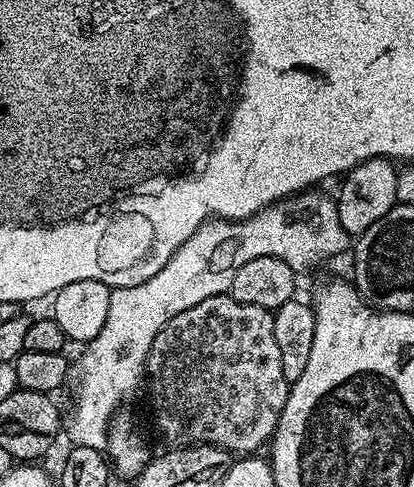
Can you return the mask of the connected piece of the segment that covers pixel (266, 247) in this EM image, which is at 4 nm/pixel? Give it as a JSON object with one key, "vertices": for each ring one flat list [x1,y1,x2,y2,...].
{"vertices":[[308,189,289,199,283,199,274,203,272,207,251,215,248,219,209,219,201,224,197,233,169,257,165,269,149,281,132,287,117,287,112,290,109,297,109,313,105,316,105,325,101,325,101,333,93,337,82,348,79,355,79,380,75,383,75,404,71,407,71,420,66,420,65,435,68,435,74,446,85,449,97,449,106,452,107,431,111,427,111,420,115,418,123,398,130,391,140,390,145,379,145,368,149,349,153,345,153,337,161,333,161,329,177,313,185,313,185,309,193,309,193,305,201,305,205,297,217,297,226,295,233,285,233,277,245,261,253,261,257,257,277,257,289,265,297,273,311,271,314,267,322,265,326,259,339,255,349,247,349,236,347,230,341,225,341,217,337,213,337,202,327,195,322,195,319,189]]}

